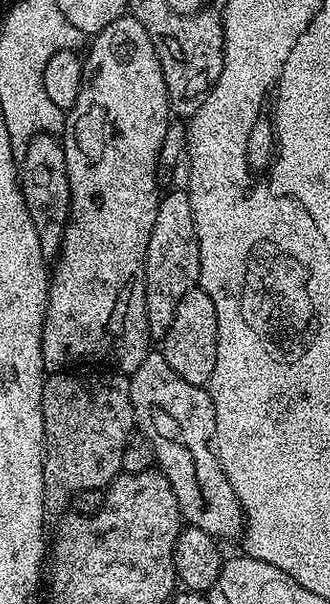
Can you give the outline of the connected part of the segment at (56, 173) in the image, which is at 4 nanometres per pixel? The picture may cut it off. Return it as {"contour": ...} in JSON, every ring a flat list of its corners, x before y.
{"contour":[[36,135,25,145,21,152,21,163,18,165,19,189,29,210,29,218,33,218,33,226,37,226,37,238,41,242,44,257,58,257,59,248,63,245,63,227,67,224,67,213,71,207,71,191,67,177,67,163,62,143,54,135]]}

